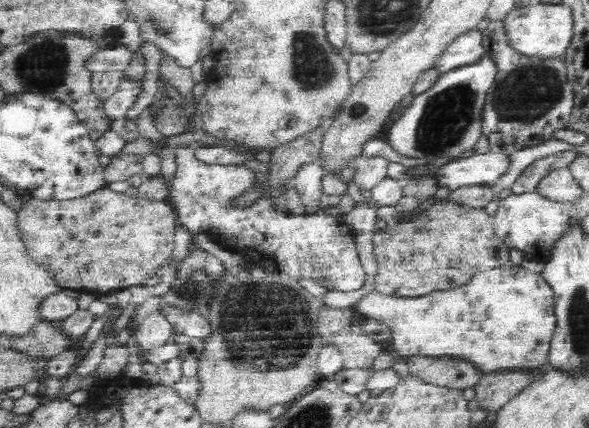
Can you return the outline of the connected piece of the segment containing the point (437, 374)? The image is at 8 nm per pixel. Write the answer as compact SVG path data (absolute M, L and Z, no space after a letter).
M410 356L403 359L409 367L409 374L416 376L425 382L430 382L439 386L451 386L456 389L464 390L475 387L484 375L482 368L478 368L474 362L461 358L460 356Z

